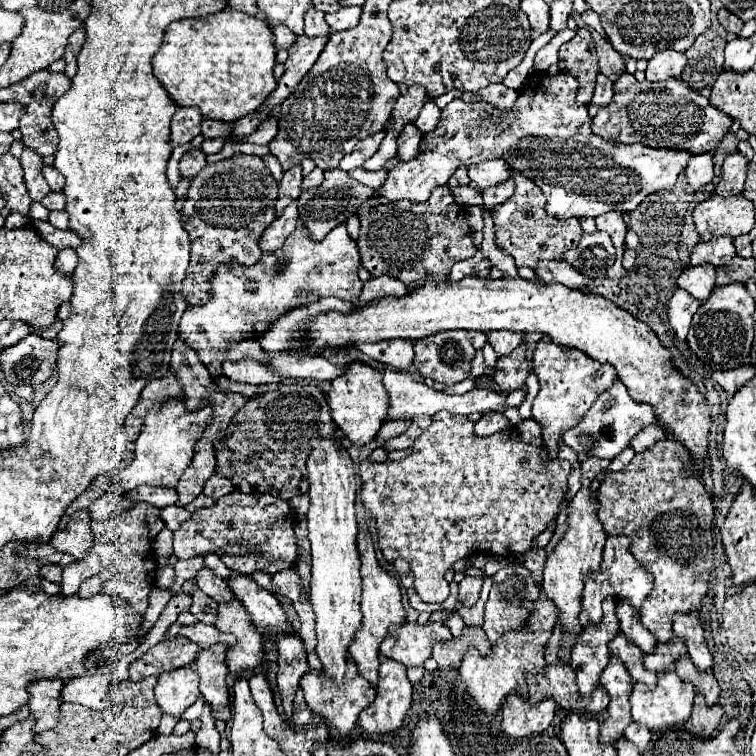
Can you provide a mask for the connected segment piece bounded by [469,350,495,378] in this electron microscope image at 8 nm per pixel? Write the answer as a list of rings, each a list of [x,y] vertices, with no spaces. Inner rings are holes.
[[[481,350],[476,351],[475,357],[472,360],[476,360],[476,362],[471,363],[469,378],[477,378],[483,374],[487,376],[494,375],[495,368],[491,369],[485,365]]]

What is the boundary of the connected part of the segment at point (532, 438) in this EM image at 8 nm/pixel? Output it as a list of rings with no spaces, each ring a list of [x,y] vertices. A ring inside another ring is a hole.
[[[526,420],[526,422],[522,422],[522,424],[518,426],[518,432],[520,432],[520,436],[522,436],[522,440],[524,440],[524,442],[530,442],[530,444],[542,446],[540,426],[534,426],[534,424],[530,424],[530,422]]]

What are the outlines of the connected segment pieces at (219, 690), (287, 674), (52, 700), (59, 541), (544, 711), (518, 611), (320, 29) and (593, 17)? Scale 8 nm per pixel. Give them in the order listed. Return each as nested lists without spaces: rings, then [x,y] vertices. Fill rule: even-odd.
[[[218,642],[208,650],[200,650],[194,668],[200,676],[200,692],[212,706],[212,716],[224,722],[230,720],[230,702],[226,688],[226,646]]]
[[[296,632],[278,636],[278,690],[284,706],[284,714],[292,716],[292,700],[300,678],[308,670],[304,642]]]
[[[36,680],[28,686],[30,692],[28,708],[36,720],[34,724],[36,734],[56,726],[62,686],[64,686],[62,680]]]
[[[78,510],[72,514],[72,518],[68,520],[64,530],[58,530],[52,538],[50,544],[60,550],[66,552],[70,556],[74,556],[76,560],[82,560],[88,550],[94,546],[92,540],[92,532],[90,532],[90,516],[86,510]]]
[[[508,694],[502,706],[502,728],[508,736],[514,738],[540,734],[554,720],[554,706],[556,704],[552,700],[530,704],[528,700],[520,698],[520,694]]]
[[[506,564],[492,576],[492,590],[484,606],[484,632],[490,642],[496,642],[508,630],[520,630],[532,612],[532,602],[540,596],[540,586],[534,584],[530,572],[522,564]]]
[[[310,8],[310,10],[306,12],[304,20],[306,20],[306,32],[304,32],[304,34],[306,34],[308,38],[310,38],[310,36],[328,36],[328,34],[330,34],[330,28],[328,28],[328,24],[326,24],[326,20],[324,20],[324,12]]]
[[[591,9],[587,10],[581,15],[583,21],[593,29],[595,29],[601,36],[606,37],[605,31],[601,25],[598,14]]]

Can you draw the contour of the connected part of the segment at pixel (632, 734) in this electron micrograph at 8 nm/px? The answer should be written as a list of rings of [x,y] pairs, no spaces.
[[[634,720],[628,724],[624,736],[626,736],[630,742],[634,742],[634,744],[640,748],[640,752],[646,752],[648,746],[650,746],[650,742],[652,742],[652,732],[650,732],[646,726],[636,724]]]

